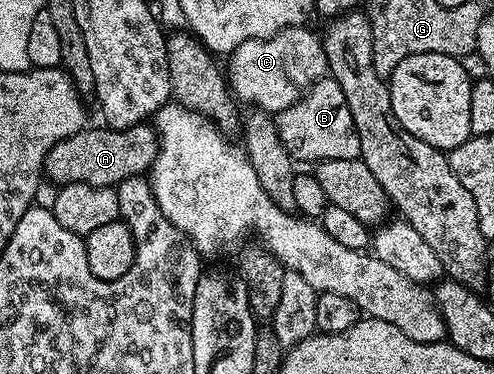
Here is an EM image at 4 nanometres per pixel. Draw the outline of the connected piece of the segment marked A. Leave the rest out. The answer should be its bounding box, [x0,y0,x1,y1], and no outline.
[44,123,158,187]

